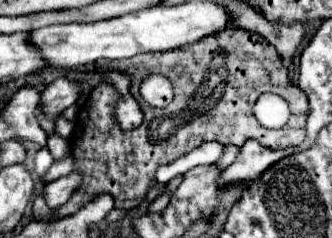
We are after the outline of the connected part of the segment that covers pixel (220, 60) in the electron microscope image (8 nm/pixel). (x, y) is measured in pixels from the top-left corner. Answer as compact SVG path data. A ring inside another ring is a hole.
M242 28L224 30L220 34L198 40L196 44L184 46L182 50L176 48L162 54L140 54L128 60L114 62L98 60L96 70L104 70L104 74L122 72L132 78L130 94L138 100L144 120L134 130L122 130L114 114L120 92L114 90L110 82L100 82L80 106L76 114L74 136L70 138L70 144L74 144L72 154L76 158L76 170L86 170L86 186L74 192L72 198L60 208L50 208L46 200L40 200L40 196L36 196L32 206L34 220L70 216L98 194L110 194L118 210L136 208L146 198L158 166L170 164L210 140L242 146L248 138L254 138L268 148L286 148L290 146L290 138L286 136L290 136L292 130L288 126L284 130L268 130L260 126L260 122L252 118L252 106L264 92L272 92L290 100L296 94L296 98L306 104L306 96L302 94L302 90L292 86L292 82L288 80L288 68L284 66L276 48L260 34L252 34ZM240 46L252 46L252 52L244 52ZM172 62L180 64L174 74L170 74ZM152 72L168 76L174 84L174 102L166 108L152 108L138 94L140 82L146 78L146 74Z

